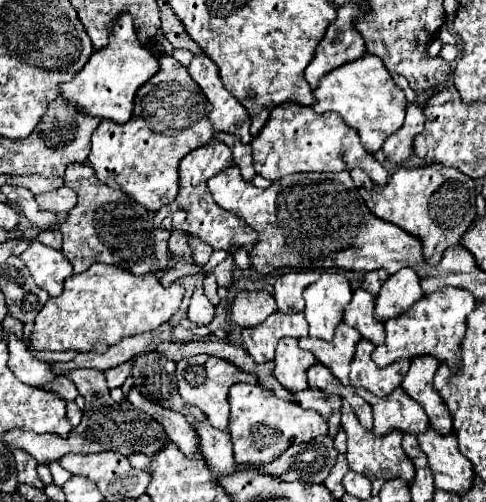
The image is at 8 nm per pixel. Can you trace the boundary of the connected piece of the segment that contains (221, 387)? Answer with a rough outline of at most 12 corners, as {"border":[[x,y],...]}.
{"border":[[223,358],[177,364],[181,398],[227,430],[227,392],[257,382]]}

